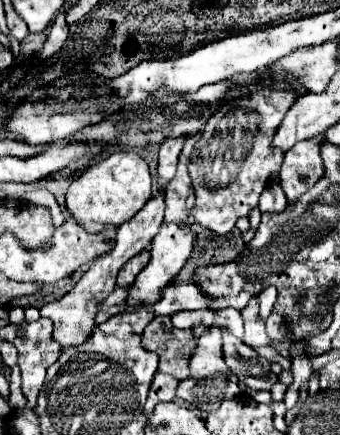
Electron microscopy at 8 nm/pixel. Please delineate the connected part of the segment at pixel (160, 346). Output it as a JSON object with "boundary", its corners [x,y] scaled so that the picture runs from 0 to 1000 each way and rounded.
{"boundary":[[[453,729],[424,756],[418,798],[465,811],[471,821],[471,857],[506,862],[518,871],[553,867],[553,821],[559,802],[571,802],[576,770],[565,756],[518,756],[500,729]]]}

